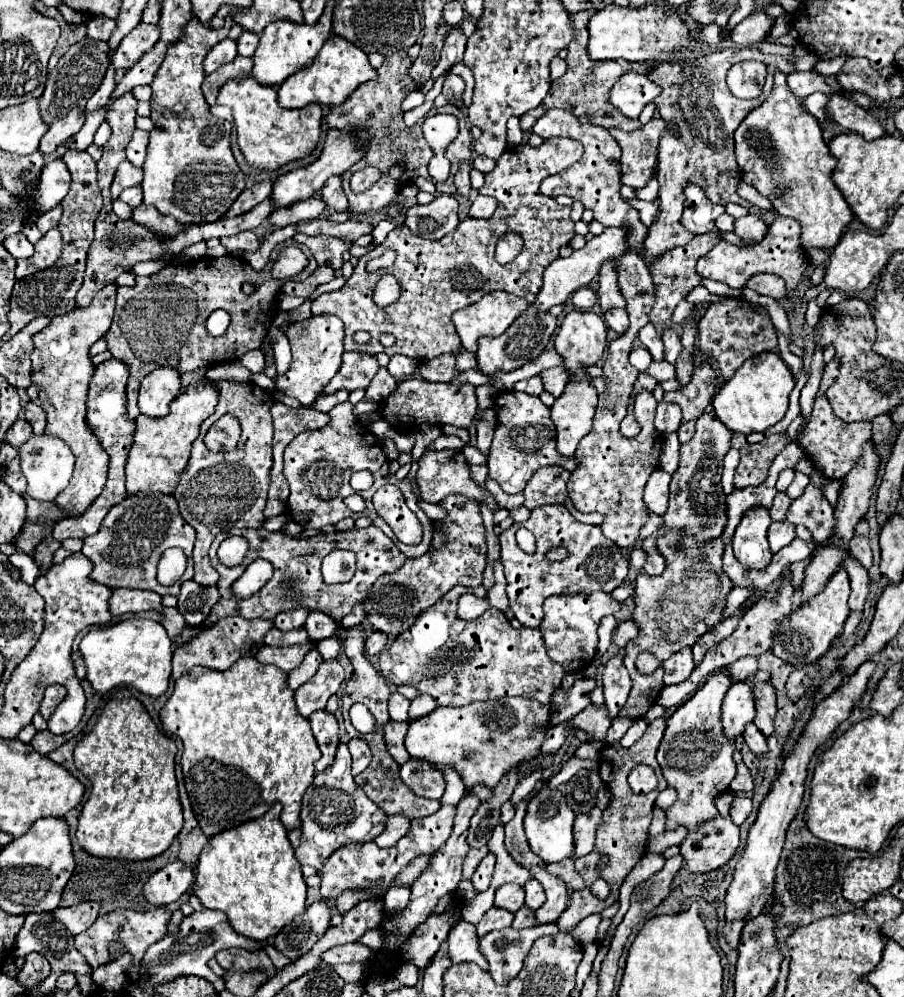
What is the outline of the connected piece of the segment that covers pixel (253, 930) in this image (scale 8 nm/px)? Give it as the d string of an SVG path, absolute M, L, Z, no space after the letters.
M275 803L261 819L217 833L203 847L197 863L195 897L205 909L225 911L231 927L255 941L273 939L305 909L307 885L279 813L281 805Z

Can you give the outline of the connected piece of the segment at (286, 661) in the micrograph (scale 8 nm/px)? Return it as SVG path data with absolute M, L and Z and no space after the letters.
M307 641L303 645L291 645L287 649L271 649L271 647L261 647L261 651L257 653L257 659L261 663L273 663L283 671L293 671L295 667L299 667L299 663L303 661L303 657L315 649L315 641Z

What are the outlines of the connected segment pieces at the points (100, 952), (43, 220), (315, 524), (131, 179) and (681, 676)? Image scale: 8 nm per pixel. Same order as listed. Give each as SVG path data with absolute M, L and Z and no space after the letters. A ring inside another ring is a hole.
M157 907L151 911L131 911L131 909L115 909L103 917L97 917L97 921L81 935L75 937L75 947L79 949L79 953L83 953L83 957L87 959L87 963L91 967L101 967L113 961L113 957L109 957L109 943L111 941L119 941L123 943L125 951L133 957L131 967L127 969L127 977L131 981L139 979L139 965L143 961L143 955L147 951L147 947L155 941L155 939L163 939L163 935L167 933L167 925L171 919L171 911L165 907Z
M55 207L55 209L51 209L49 213L41 215L35 225L37 225L37 229L45 235L49 229L53 229L53 227L59 225L59 219L61 219L61 207Z
M349 401L335 405L329 413L329 423L323 429L315 429L315 431L305 431L301 435L297 435L287 447L285 447L285 479L289 483L291 495L289 495L289 509L291 509L291 517L295 523L299 523L303 529L321 529L325 525L335 525L345 517L355 517L353 511L349 511L343 503L343 499L347 495L353 495L353 489L349 485L349 479L355 471L371 471L375 477L375 483L369 491L363 491L363 499L365 499L365 511L361 513L363 517L369 517L371 523L375 527L379 527L387 537L389 537L403 551L405 557L419 557L425 555L431 547L433 541L433 521L419 509L417 505L417 497L411 491L411 483L407 479L397 481L395 475L389 475L389 461L385 459L383 451L381 451L381 441L367 429L367 425L363 425L355 415L353 415L353 405ZM381 485L395 485L403 491L405 503L407 507L417 515L417 519L423 525L423 541L419 545L403 545L397 541L395 533L391 531L391 527L375 513L371 497L373 491L377 491Z
M123 161L117 171L115 171L115 177L113 177L113 183L111 183L111 199L115 201L123 189L127 187L137 187L141 185L143 181L143 169L131 165L129 161Z
M685 647L679 653L671 655L663 663L663 669L665 669L665 677L663 677L663 683L665 685L679 685L679 683L687 681L687 677L691 675L691 669L695 669L691 649Z

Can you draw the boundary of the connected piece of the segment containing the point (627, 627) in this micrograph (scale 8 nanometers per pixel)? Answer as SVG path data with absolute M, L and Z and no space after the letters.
M623 621L623 623L617 625L617 629L615 629L615 633L613 633L613 641L615 641L615 645L625 647L627 641L629 641L629 639L635 639L637 633L639 633L639 629L635 627L633 621Z

